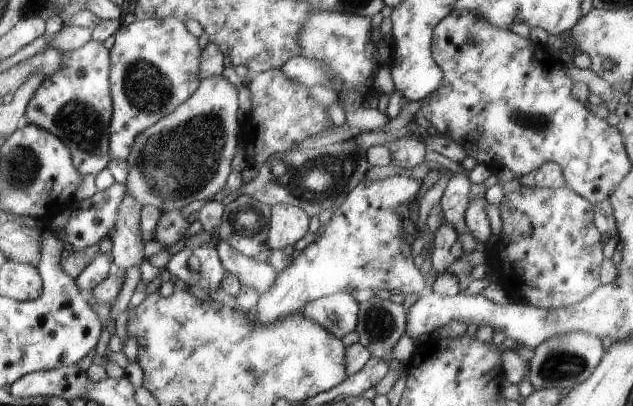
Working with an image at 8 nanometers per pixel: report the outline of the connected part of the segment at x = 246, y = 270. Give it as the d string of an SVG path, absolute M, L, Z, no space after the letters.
M221 239L215 245L215 251L221 268L227 274L235 276L240 286L253 288L259 296L265 294L265 290L271 290L271 284L275 282L277 272L269 264L254 260L253 257L243 256Z

